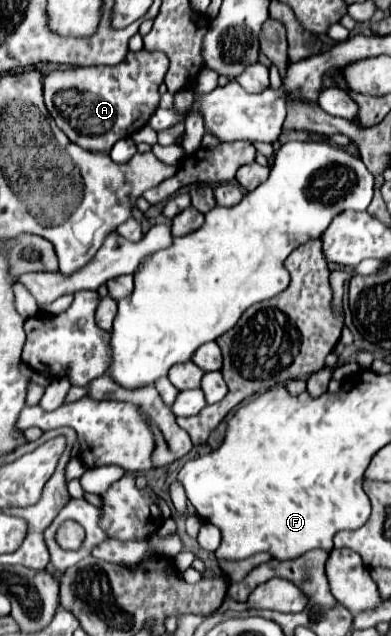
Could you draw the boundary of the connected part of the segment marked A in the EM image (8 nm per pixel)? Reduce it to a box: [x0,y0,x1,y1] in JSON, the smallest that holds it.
[44,52,168,152]

